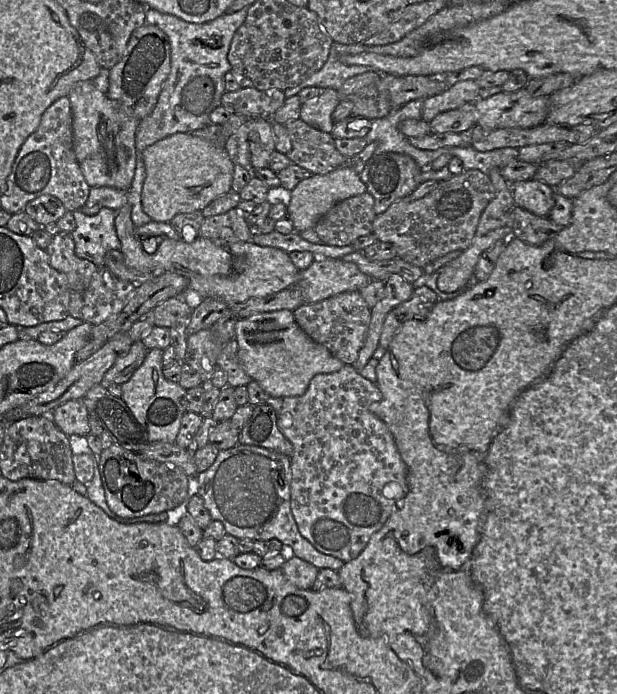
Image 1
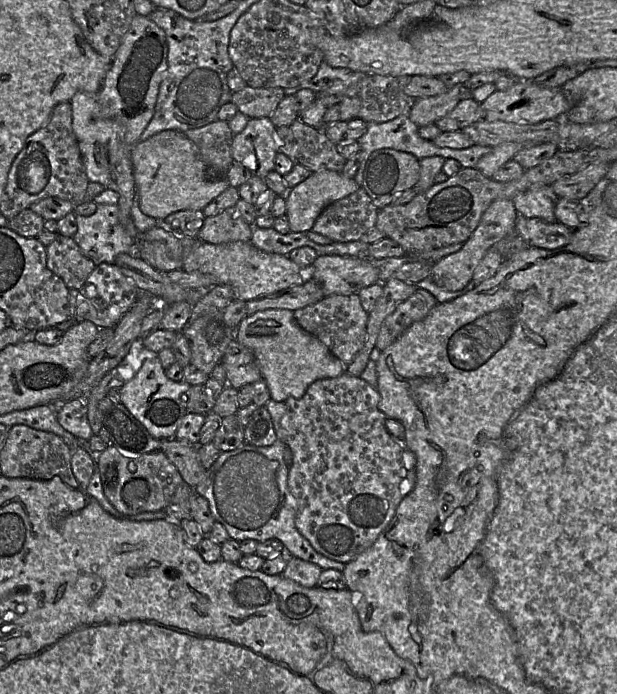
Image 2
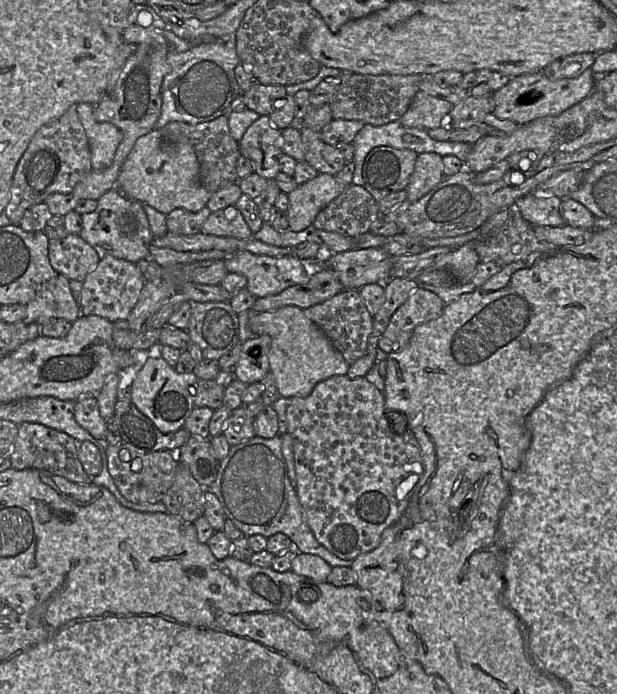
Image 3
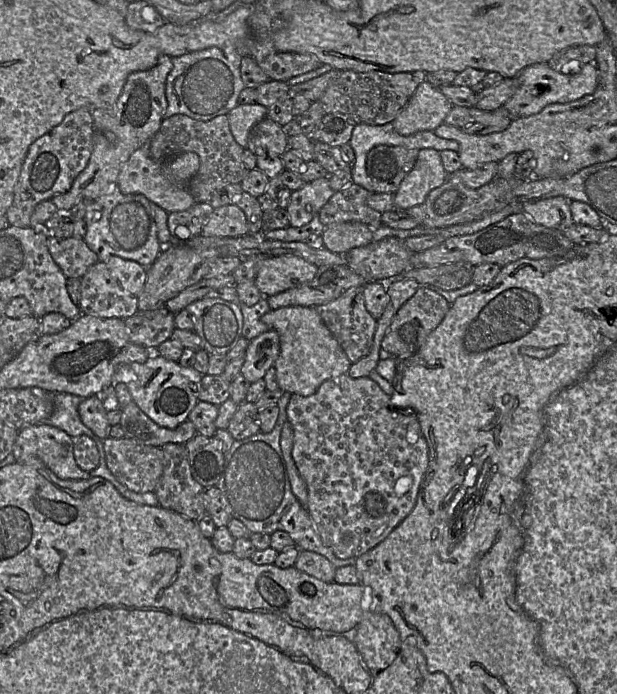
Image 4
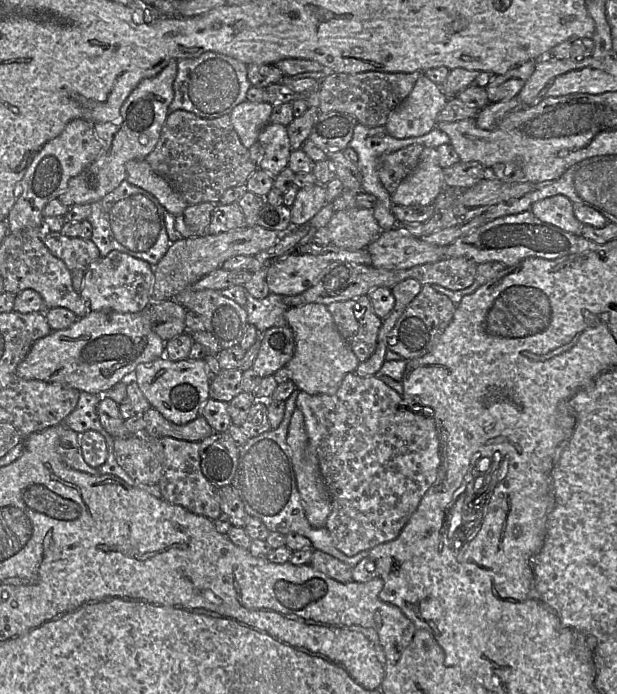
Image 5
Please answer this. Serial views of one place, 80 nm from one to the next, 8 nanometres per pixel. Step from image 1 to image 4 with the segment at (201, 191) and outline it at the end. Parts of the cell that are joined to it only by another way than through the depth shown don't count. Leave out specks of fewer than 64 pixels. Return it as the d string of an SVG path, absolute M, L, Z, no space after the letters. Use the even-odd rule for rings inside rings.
M150 142L134 151L121 167L117 185L123 194L141 194L168 213L184 211L196 202L188 190L188 184L200 167L195 152L184 152L166 160L155 160L150 156Z

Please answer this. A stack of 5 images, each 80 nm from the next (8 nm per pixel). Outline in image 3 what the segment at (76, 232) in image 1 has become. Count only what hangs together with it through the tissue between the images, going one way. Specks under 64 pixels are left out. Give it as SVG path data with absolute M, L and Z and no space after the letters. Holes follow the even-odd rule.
M110 189L97 200L94 211L81 214L82 228L79 236L92 246L99 259L106 255L133 263L139 260L151 260L149 246L154 239L147 214L142 203L129 199L120 190Z

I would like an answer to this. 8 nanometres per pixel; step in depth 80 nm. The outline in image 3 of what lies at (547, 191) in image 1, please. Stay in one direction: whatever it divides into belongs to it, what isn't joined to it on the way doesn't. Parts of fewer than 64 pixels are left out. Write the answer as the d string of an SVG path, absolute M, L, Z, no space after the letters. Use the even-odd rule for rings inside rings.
M533 194L519 198L514 210L533 226L559 227L565 225L560 214L562 200L554 194Z

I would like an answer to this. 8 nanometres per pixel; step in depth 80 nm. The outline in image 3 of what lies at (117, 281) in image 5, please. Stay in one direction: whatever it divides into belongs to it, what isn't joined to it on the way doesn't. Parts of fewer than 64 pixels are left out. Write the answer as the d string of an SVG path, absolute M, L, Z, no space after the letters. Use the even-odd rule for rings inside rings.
M106 255L82 282L81 315L96 315L113 323L125 320L136 305L145 283L136 263Z

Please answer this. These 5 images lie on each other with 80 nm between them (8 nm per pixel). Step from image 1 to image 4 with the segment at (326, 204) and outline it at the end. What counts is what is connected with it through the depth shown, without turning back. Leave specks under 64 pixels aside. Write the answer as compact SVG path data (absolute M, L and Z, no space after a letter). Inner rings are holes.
M329 176L305 183L300 189L292 191L287 207L290 226L302 227L308 224L334 193Z

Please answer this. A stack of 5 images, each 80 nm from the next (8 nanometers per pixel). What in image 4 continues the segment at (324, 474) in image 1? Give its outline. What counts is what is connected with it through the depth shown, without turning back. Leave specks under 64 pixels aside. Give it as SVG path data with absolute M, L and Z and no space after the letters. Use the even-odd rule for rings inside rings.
M347 373L325 380L311 396L292 394L287 407L288 422L293 428L292 456L297 469L305 481L308 502L306 508L313 521L313 526L322 543L331 549L340 559L356 558L376 547L410 514L428 468L428 445L421 431L415 410L411 407L395 407L390 396L385 394L379 385L368 376L351 378Z

